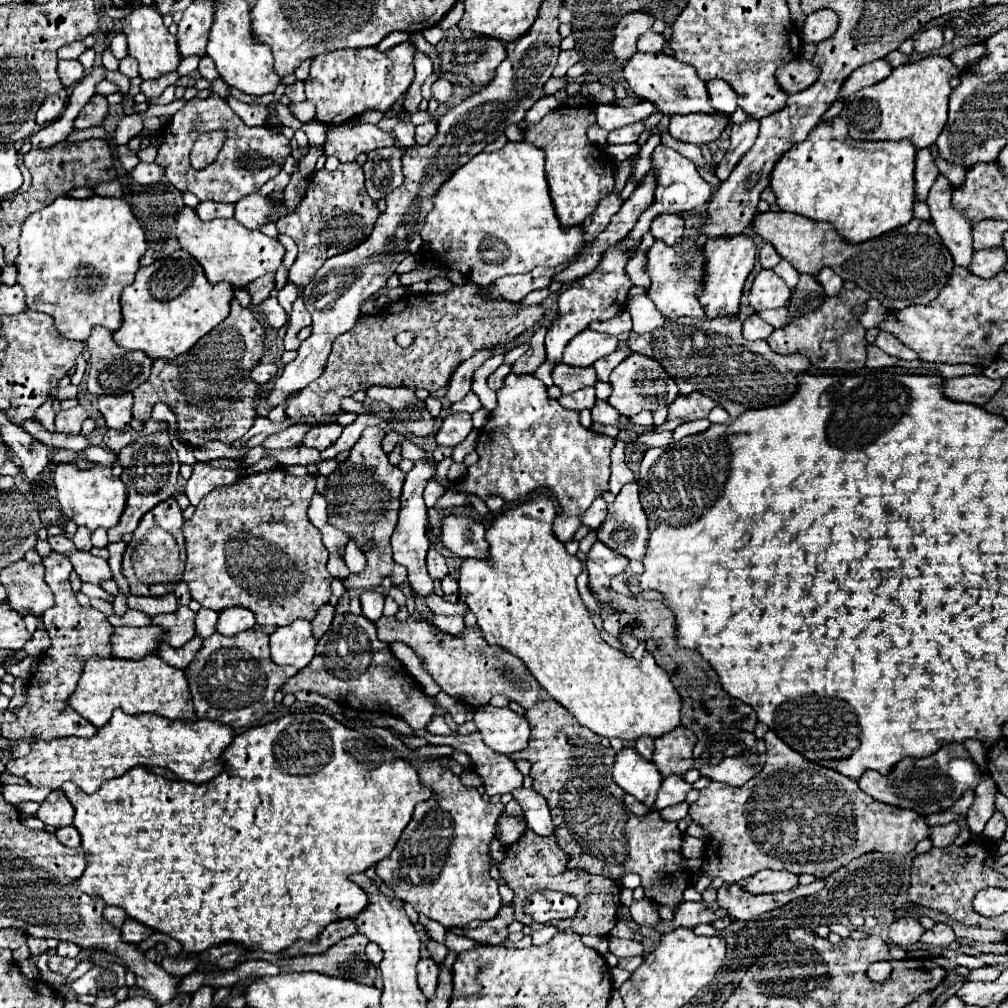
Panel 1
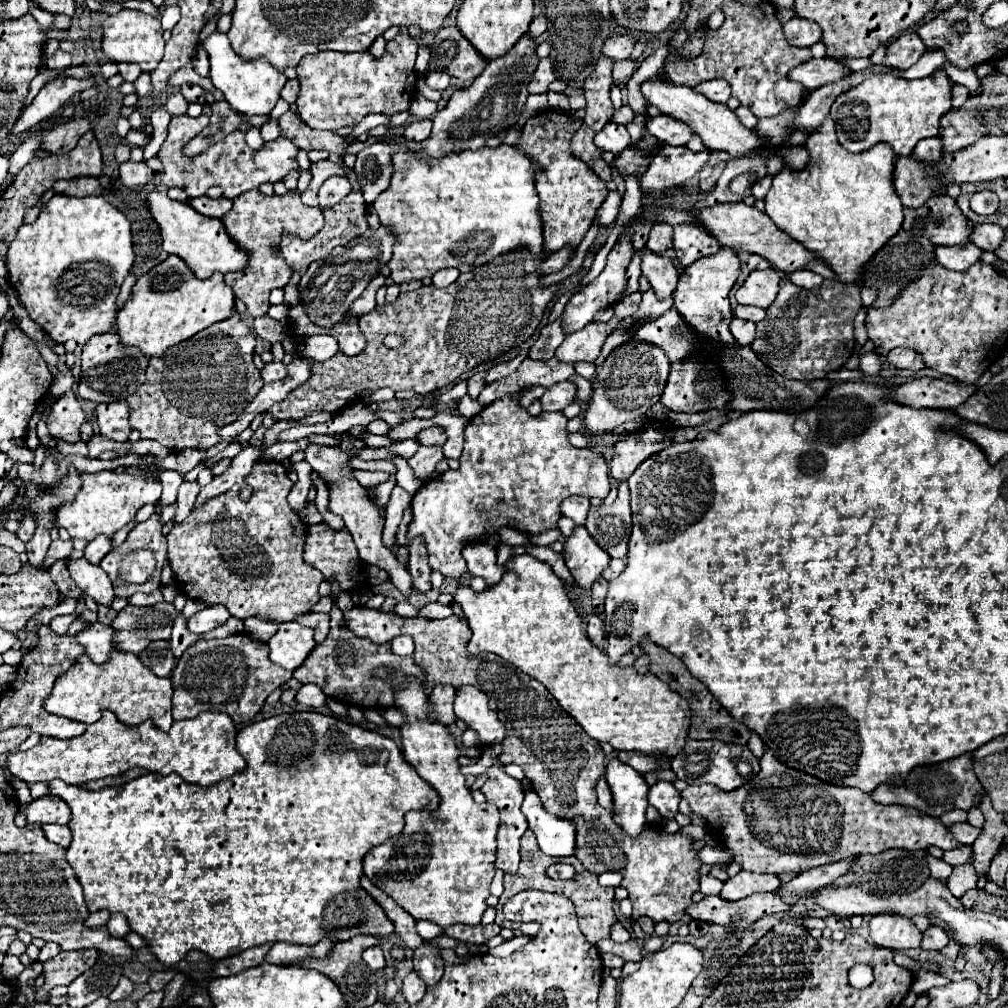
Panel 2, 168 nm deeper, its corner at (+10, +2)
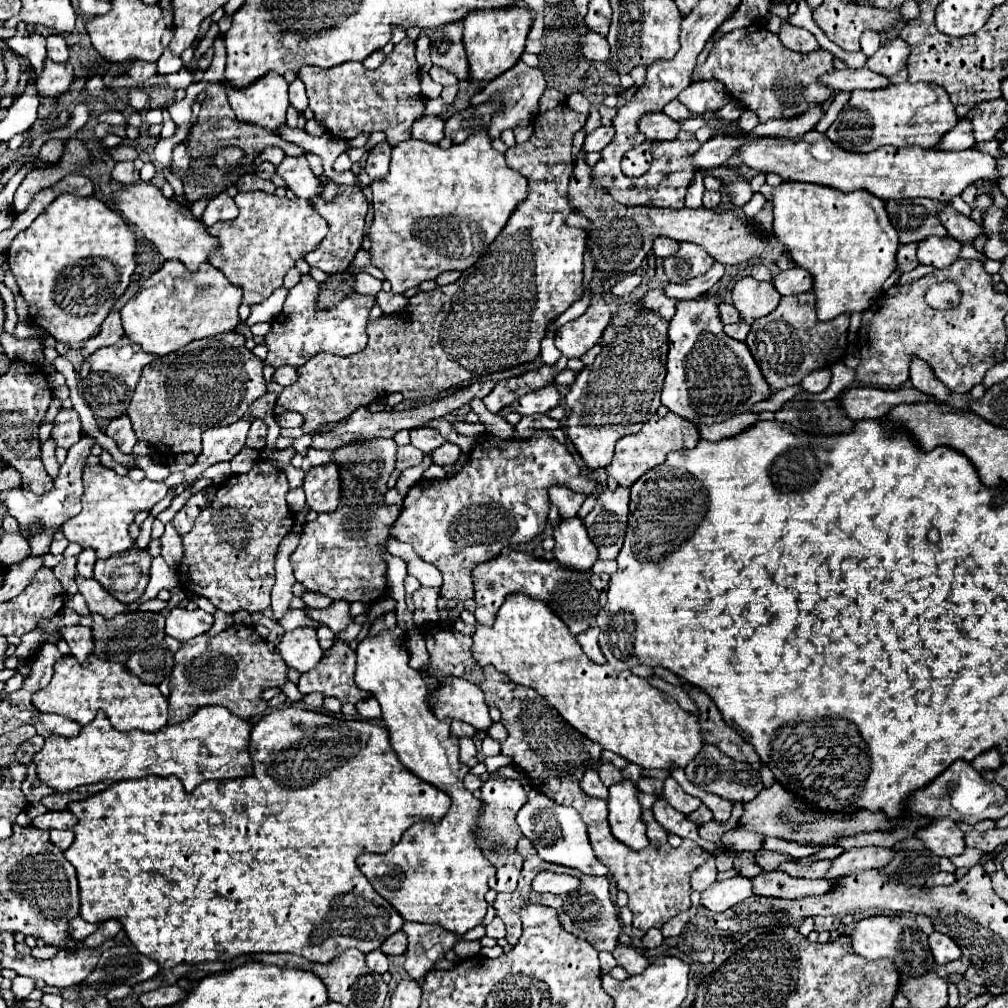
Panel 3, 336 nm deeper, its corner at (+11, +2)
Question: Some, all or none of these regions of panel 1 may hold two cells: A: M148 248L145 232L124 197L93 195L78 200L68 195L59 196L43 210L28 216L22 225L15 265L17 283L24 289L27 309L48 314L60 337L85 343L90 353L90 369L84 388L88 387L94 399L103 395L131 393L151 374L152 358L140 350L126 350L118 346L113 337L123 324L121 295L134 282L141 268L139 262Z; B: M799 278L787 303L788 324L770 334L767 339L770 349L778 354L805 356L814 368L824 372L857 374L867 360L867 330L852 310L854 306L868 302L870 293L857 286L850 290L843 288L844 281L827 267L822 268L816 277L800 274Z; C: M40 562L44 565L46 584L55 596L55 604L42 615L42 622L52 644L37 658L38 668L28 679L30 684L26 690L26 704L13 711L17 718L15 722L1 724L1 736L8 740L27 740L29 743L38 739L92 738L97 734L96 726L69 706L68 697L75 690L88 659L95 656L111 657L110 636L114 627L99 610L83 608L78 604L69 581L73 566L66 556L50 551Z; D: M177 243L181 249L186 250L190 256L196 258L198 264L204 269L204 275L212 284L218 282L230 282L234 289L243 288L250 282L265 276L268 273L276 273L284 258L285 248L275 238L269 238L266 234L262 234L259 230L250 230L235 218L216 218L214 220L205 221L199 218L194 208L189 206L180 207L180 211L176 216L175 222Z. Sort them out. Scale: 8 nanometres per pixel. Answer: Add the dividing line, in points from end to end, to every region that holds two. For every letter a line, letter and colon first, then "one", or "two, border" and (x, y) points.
A: two, border (113, 332), (107, 327), (97, 325), (91, 331), (86, 342)
B: two, border (815, 277), (823, 290), (830, 296), (836, 295), (843, 288)
C: one
D: one

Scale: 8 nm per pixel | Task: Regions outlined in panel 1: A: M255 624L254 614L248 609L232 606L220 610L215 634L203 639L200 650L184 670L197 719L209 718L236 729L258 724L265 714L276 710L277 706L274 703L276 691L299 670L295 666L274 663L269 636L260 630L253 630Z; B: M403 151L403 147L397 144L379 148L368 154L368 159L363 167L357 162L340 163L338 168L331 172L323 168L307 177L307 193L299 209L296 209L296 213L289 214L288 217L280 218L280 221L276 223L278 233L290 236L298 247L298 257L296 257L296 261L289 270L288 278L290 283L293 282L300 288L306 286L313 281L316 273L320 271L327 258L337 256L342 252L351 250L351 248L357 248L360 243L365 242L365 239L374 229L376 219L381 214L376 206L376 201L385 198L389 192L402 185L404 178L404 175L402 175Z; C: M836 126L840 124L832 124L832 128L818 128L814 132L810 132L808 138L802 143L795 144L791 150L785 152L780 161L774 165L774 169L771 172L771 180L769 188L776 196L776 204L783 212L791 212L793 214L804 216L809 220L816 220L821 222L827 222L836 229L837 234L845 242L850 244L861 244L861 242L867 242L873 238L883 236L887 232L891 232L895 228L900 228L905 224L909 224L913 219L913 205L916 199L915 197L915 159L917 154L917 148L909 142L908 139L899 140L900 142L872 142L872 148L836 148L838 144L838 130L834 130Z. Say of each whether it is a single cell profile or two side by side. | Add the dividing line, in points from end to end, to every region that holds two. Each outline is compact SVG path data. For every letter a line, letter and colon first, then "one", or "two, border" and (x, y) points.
A: two, border (252, 629), (228, 636), (216, 632)
B: two, border (363, 167), (364, 187), (368, 195), (375, 201)
C: one

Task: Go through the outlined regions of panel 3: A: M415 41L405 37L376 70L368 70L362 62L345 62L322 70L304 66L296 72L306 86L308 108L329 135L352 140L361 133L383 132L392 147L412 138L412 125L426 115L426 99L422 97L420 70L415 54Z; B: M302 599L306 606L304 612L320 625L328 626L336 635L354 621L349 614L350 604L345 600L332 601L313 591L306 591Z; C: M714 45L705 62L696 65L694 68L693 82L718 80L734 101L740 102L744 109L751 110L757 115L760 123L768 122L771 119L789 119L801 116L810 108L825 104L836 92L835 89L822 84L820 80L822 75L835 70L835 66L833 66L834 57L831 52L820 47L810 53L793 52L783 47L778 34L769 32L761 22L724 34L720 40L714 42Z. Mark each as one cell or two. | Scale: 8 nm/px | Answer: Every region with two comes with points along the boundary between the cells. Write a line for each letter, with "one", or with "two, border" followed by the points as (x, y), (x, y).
A: one
B: two, border (332, 601), (327, 607), (306, 607)
C: one

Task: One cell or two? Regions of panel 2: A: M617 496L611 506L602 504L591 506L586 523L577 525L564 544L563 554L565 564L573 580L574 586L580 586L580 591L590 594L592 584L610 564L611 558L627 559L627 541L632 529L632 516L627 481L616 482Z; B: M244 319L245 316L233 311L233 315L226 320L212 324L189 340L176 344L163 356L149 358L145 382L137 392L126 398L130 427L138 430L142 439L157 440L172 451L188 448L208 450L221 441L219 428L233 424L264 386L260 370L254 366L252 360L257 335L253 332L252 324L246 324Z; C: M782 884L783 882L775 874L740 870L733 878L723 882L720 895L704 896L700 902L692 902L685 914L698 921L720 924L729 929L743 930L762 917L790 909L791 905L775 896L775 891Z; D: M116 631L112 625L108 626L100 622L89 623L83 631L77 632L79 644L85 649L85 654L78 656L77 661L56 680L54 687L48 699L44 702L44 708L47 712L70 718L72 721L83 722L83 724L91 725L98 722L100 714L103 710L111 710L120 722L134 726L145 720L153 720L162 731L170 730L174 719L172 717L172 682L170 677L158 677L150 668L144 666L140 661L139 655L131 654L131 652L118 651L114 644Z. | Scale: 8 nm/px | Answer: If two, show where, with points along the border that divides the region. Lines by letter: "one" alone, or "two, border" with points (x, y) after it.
A: two, border (584, 525), (588, 534), (611, 557)
B: one
C: two, border (774, 893), (756, 892), (736, 900), (724, 899), (718, 895)
D: two, border (116, 649), (110, 654), (109, 658), (101, 663), (96, 663), (85, 654)

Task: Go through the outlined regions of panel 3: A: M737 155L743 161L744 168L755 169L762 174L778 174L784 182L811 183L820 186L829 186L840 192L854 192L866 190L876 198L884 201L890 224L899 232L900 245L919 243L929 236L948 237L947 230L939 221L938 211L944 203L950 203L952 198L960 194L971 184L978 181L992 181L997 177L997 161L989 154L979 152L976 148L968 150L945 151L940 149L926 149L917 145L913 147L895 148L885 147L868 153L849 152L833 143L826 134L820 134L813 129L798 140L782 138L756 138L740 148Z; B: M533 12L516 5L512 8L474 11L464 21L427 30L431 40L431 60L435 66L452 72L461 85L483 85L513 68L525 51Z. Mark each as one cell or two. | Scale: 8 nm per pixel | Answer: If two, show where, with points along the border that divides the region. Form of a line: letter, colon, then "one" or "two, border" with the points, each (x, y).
A: two, border (883, 200), (887, 198), (896, 199), (920, 196), (940, 200), (943, 203)
B: two, border (463, 22), (461, 40), (468, 63), (469, 82)

